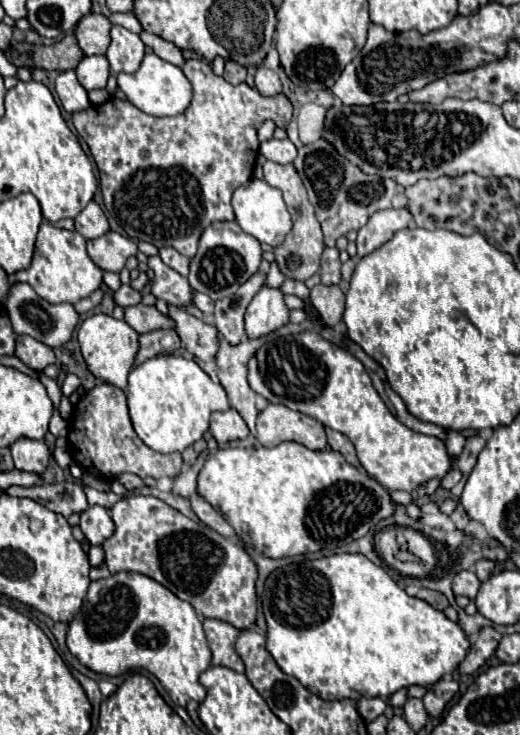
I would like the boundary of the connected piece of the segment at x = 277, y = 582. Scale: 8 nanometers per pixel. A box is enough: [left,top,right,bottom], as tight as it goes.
[261,554,469,700]

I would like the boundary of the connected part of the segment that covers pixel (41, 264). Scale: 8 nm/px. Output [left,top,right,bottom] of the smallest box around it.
[10,222,103,304]

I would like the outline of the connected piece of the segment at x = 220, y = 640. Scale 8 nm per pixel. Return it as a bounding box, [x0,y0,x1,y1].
[203,618,245,672]

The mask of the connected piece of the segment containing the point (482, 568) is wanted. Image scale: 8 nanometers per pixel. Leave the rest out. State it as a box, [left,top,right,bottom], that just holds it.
[475,558,495,580]

